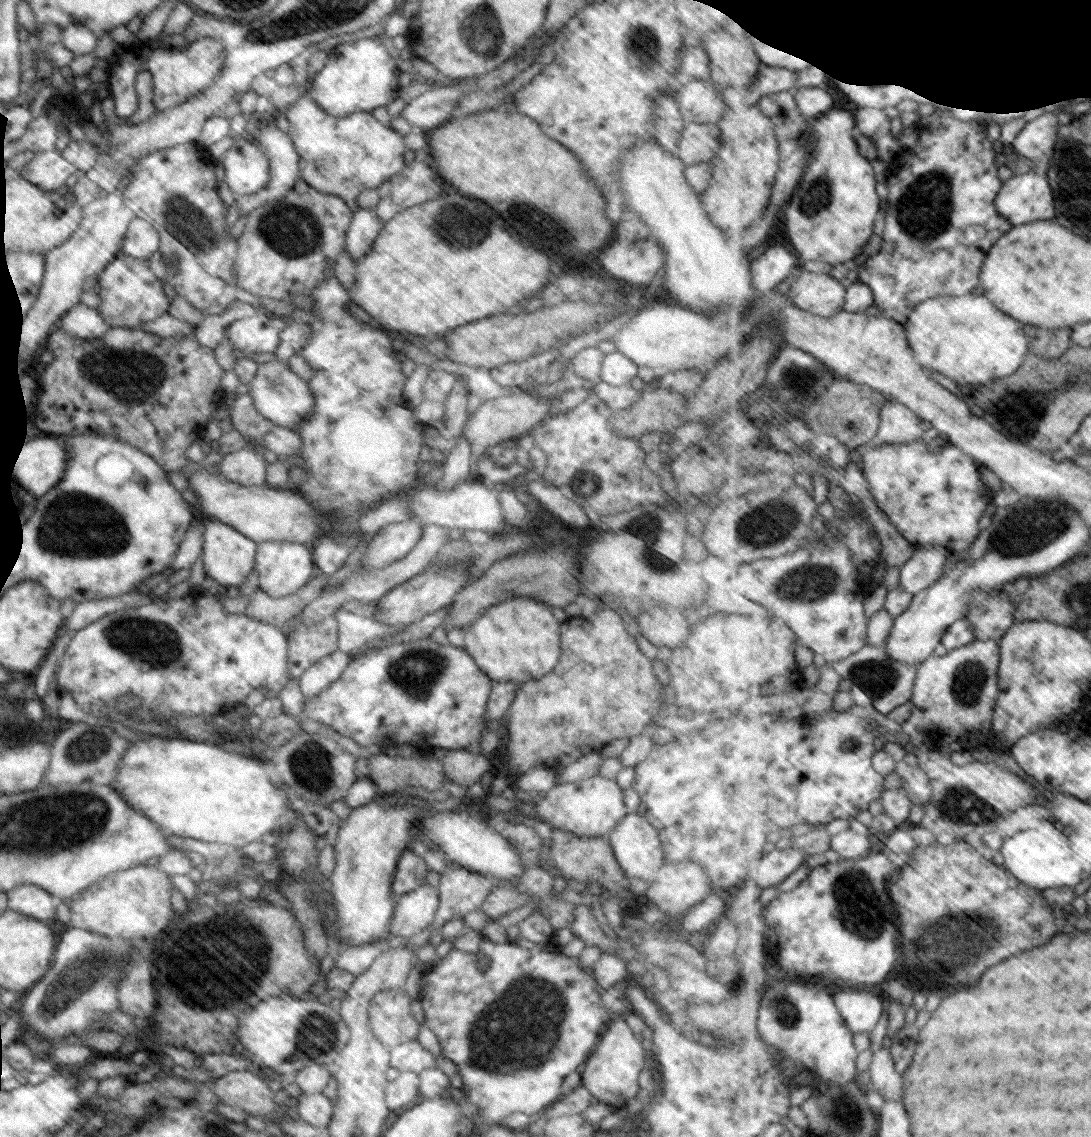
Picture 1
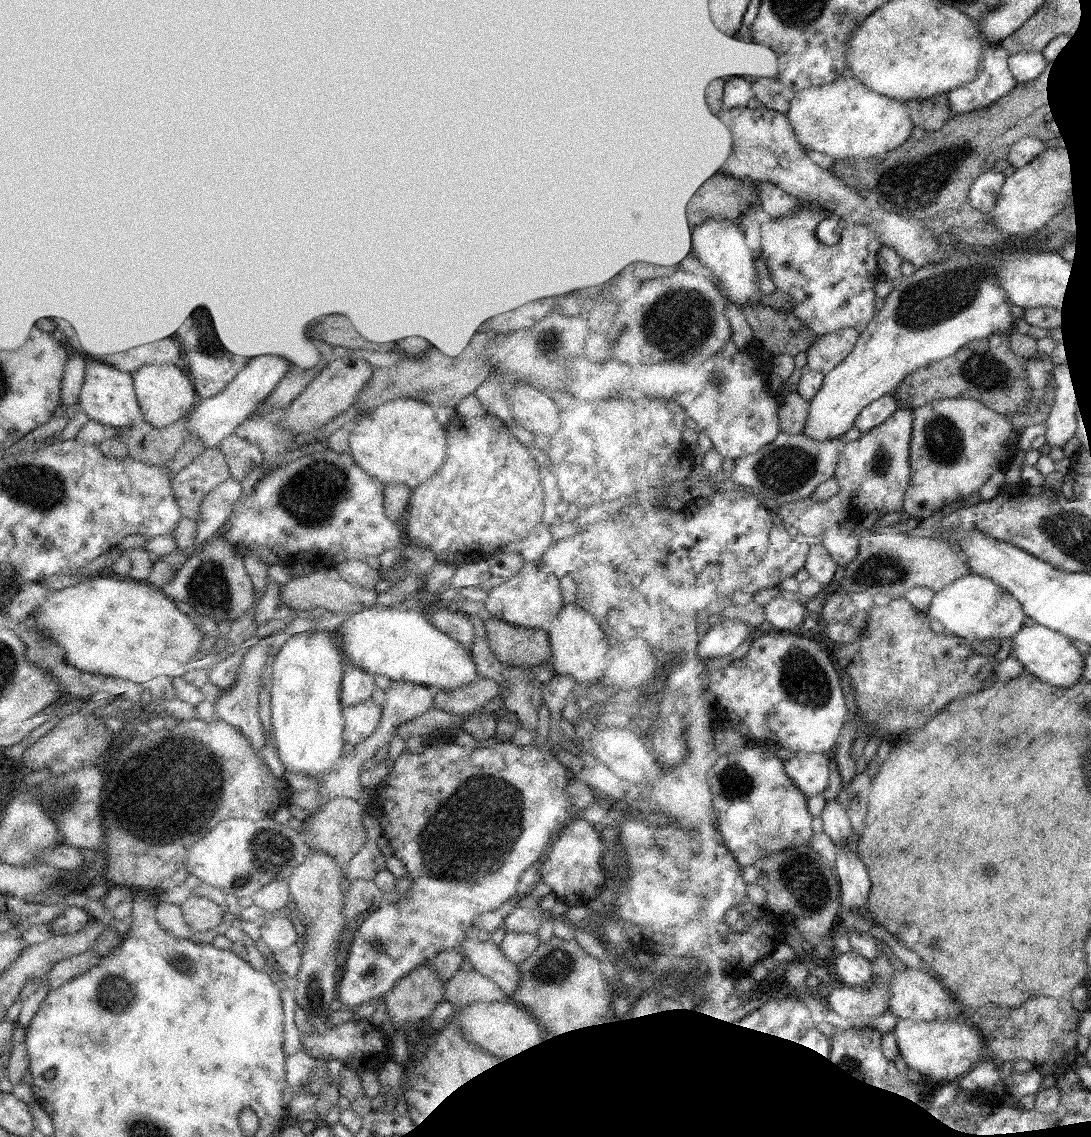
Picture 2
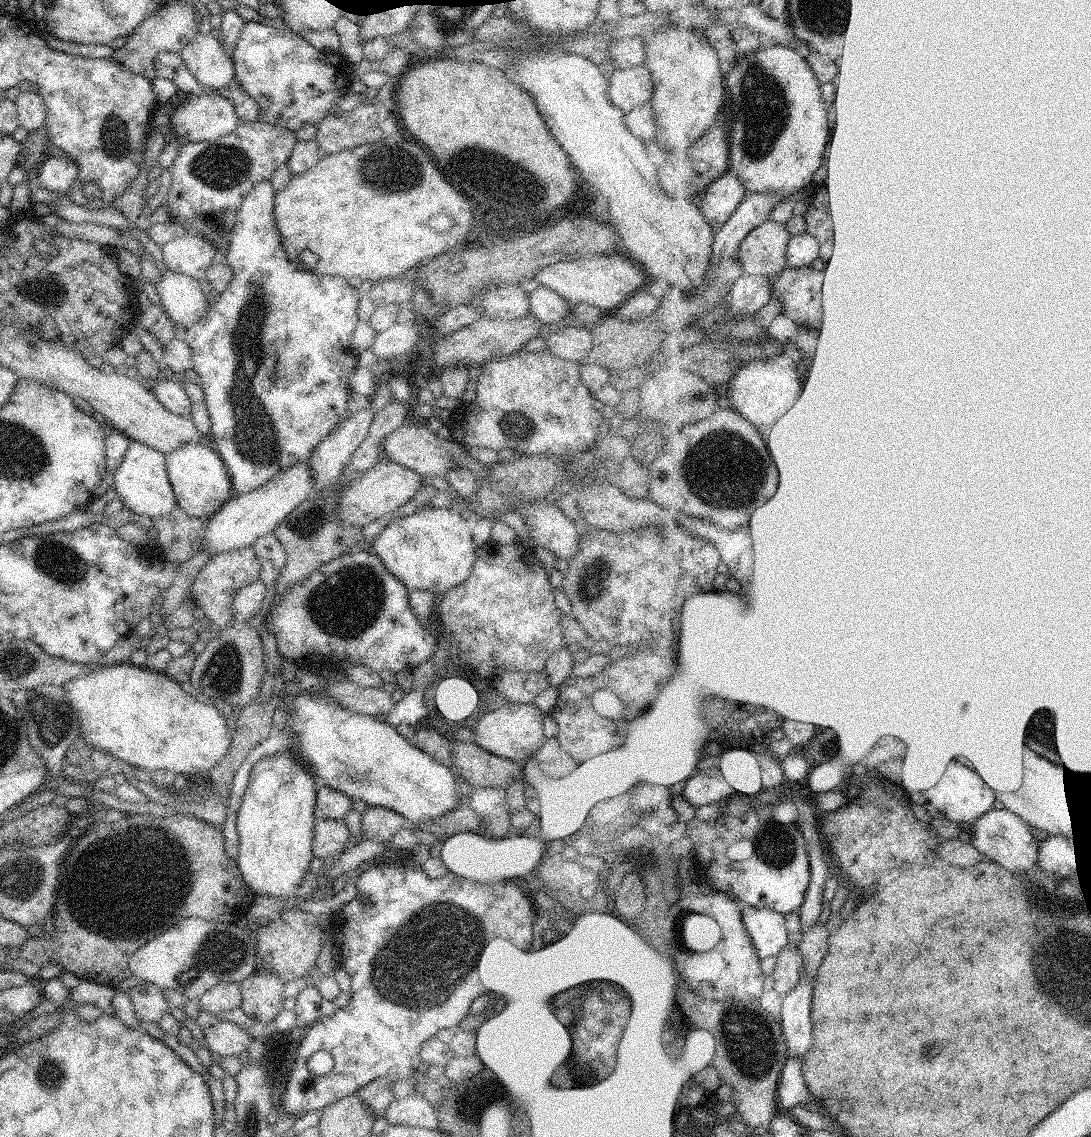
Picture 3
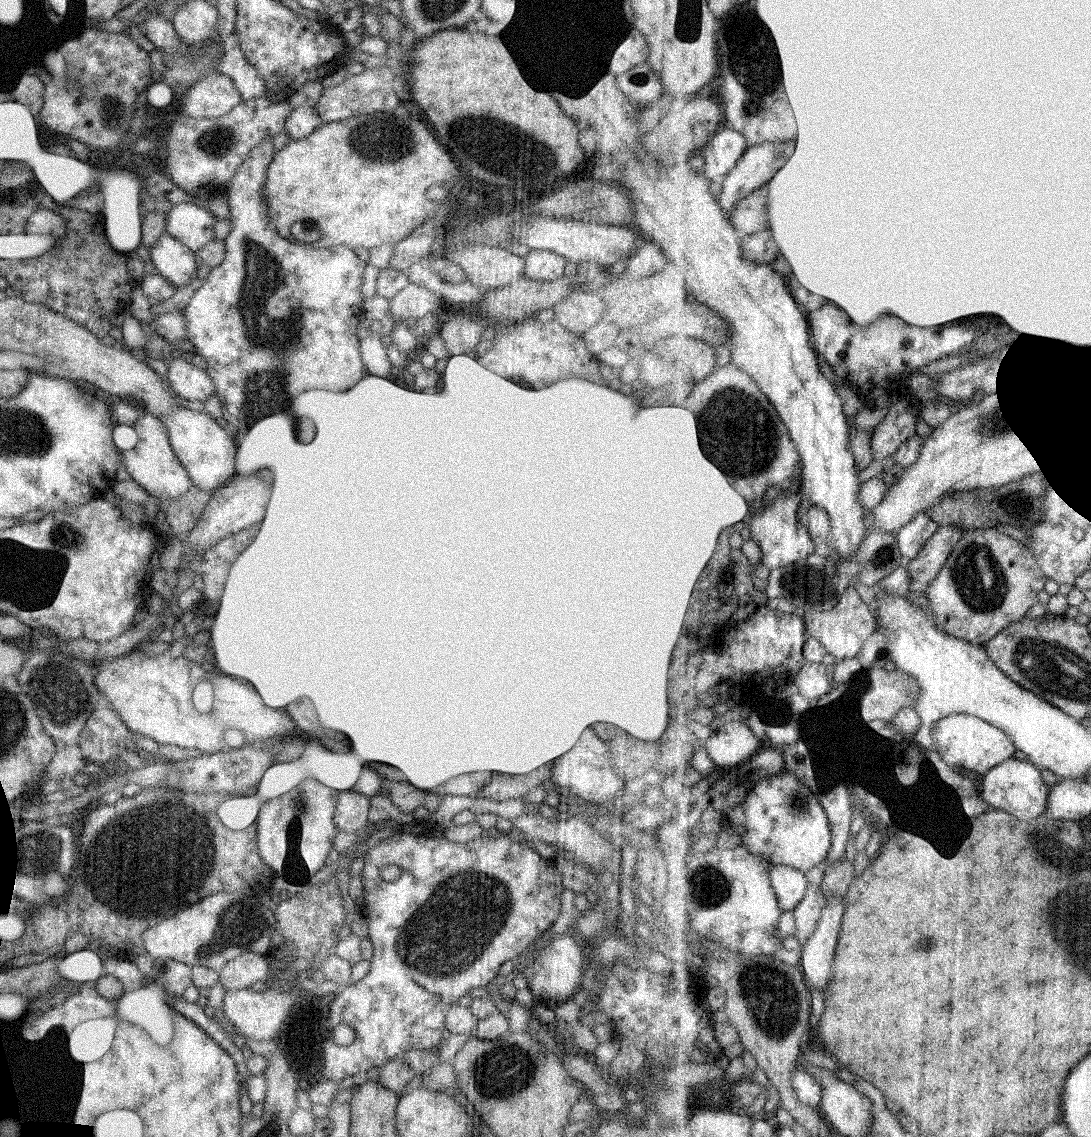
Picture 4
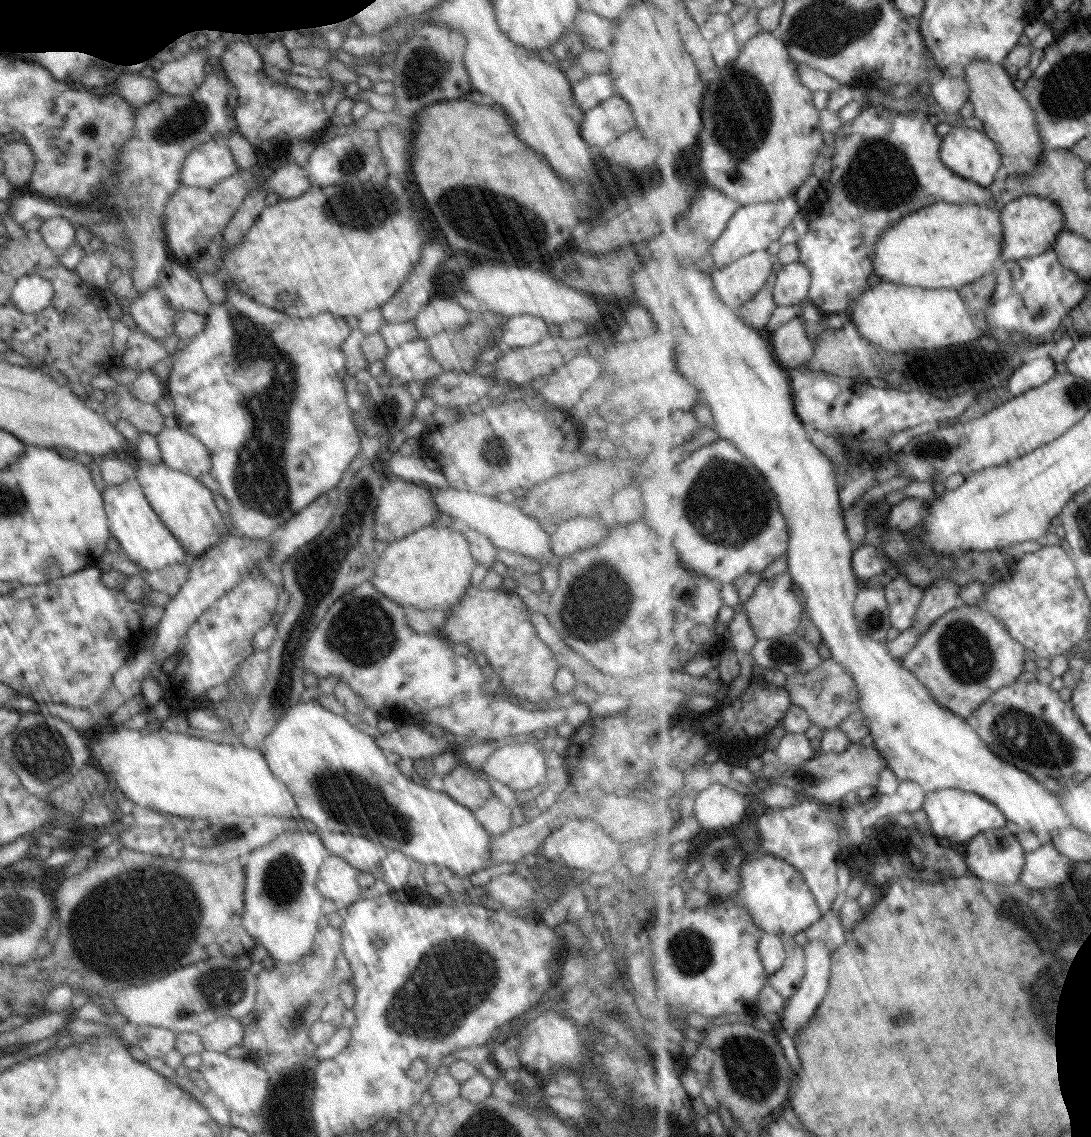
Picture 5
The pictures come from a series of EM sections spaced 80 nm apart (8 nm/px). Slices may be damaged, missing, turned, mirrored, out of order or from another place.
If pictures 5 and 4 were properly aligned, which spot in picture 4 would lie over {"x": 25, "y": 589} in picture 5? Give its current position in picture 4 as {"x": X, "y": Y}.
{"x": 40, "y": 525}

